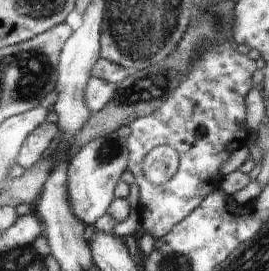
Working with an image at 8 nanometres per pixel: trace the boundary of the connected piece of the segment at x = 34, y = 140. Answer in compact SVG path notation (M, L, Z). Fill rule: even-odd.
M43 122L37 126L23 142L17 156L17 164L23 169L31 169L35 163L50 152L53 141L58 137L57 124Z

